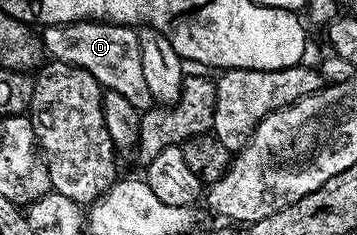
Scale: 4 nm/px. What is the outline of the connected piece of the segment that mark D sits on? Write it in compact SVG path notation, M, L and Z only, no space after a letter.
M97 21L58 23L55 27L46 27L41 36L45 54L53 62L70 63L92 73L102 88L120 93L139 113L150 110L154 99L143 76L140 41L133 26Z

